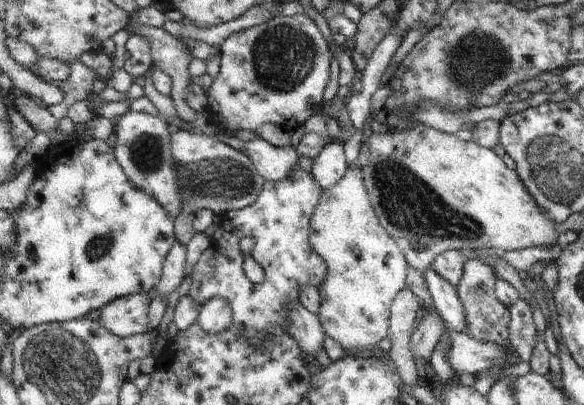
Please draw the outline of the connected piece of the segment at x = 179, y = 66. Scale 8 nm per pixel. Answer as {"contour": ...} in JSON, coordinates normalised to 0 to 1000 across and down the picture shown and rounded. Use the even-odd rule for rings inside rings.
{"contour":[[[224,64],[221,84],[245,89],[257,101],[264,165],[277,170],[296,193],[298,217],[293,230],[305,289],[317,304],[330,304],[339,279],[320,259],[320,225],[329,193],[324,175],[330,141],[325,121],[307,91],[293,86],[279,69],[259,64]]]}

